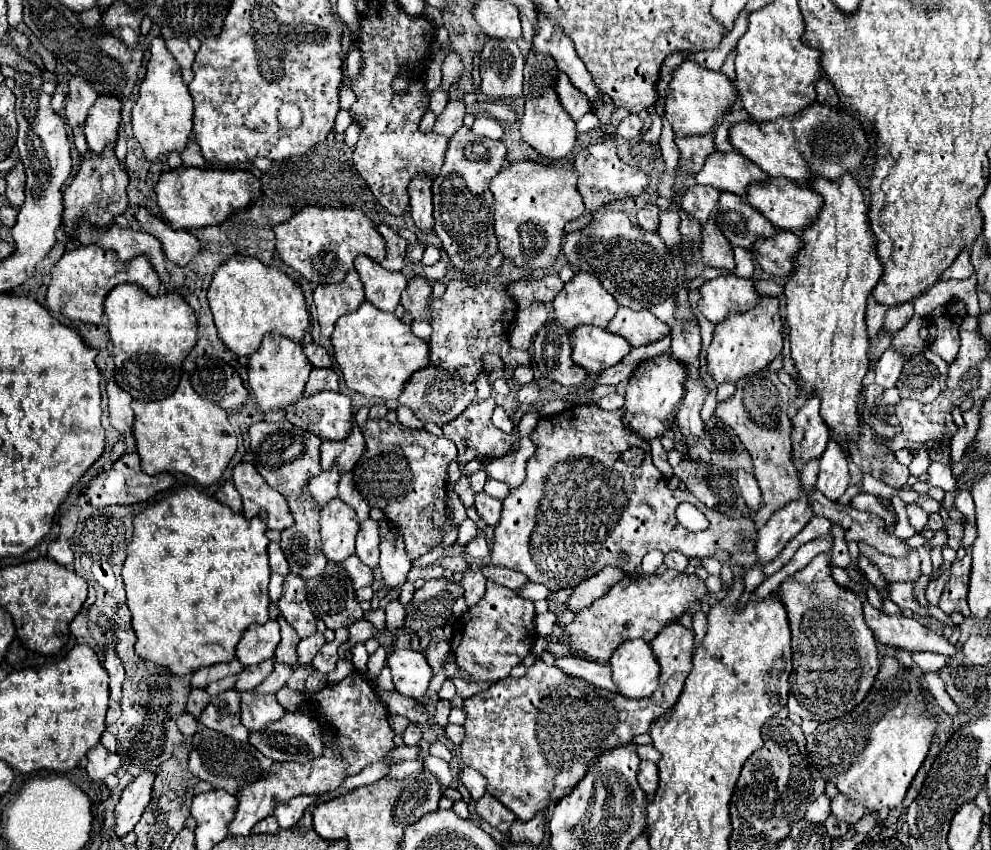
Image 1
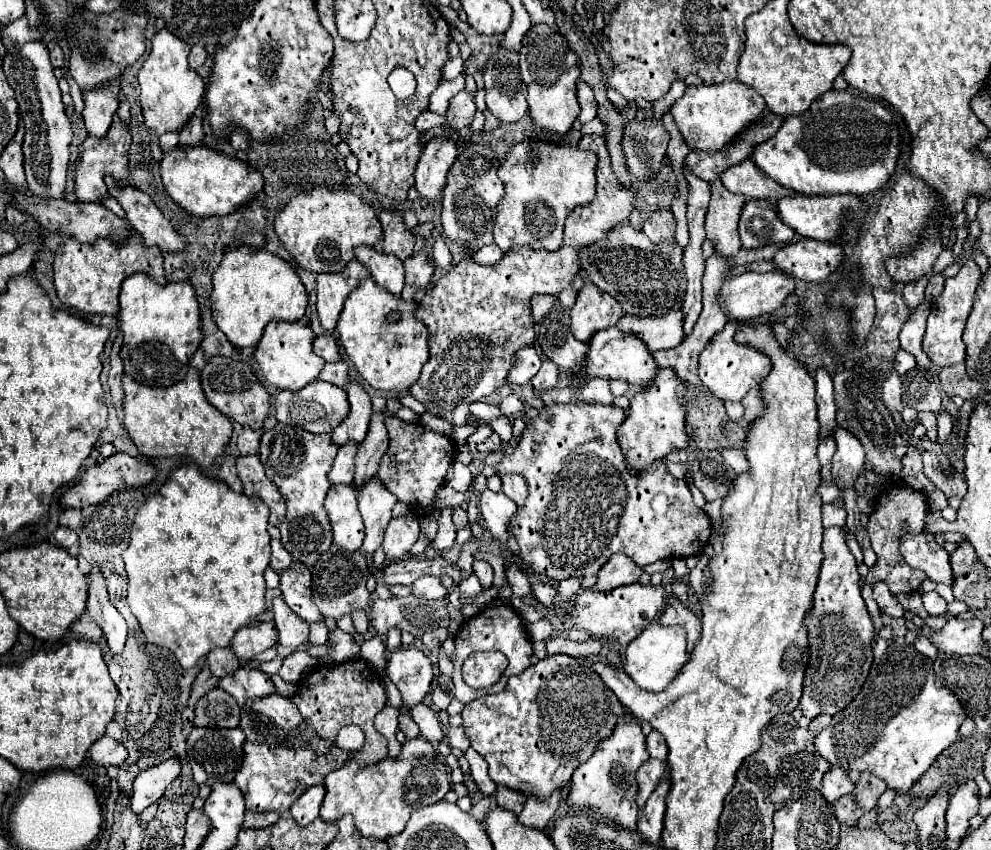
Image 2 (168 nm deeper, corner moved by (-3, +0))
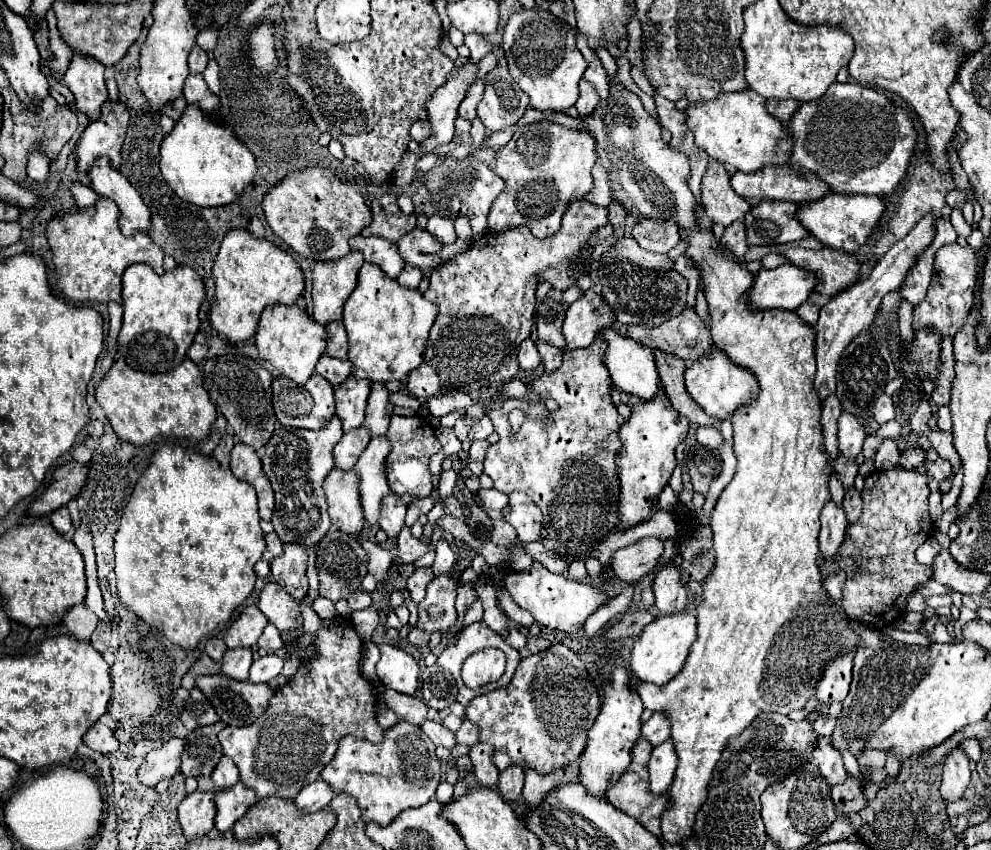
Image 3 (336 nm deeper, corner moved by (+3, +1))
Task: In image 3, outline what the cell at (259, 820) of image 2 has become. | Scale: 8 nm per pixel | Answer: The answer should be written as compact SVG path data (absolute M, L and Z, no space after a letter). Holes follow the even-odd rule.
M237 782L233 788L225 788L221 792L217 790L215 802L217 802L215 826L219 832L229 832L233 824L249 810L249 806L257 802L257 796L241 782Z

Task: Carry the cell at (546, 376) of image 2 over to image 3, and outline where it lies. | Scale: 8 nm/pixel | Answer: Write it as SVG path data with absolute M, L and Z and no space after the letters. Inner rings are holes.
M537 340L537 348L541 354L541 364L545 372L553 372L557 370L557 366L561 366L561 358L563 358L563 350L555 348L543 340Z

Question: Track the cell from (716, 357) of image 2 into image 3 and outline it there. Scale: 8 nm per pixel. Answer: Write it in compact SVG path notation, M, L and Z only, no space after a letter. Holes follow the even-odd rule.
M713 348L709 358L699 358L697 362L689 364L685 370L685 386L691 398L717 422L731 418L737 408L751 404L759 394L759 386L753 374L741 370L741 366L733 366L733 362L729 362L729 358L725 358L725 354L721 354L717 348Z

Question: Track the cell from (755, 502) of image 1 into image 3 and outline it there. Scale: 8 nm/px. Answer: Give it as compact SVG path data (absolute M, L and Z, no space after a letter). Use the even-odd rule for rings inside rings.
M699 426L697 428L697 442L703 446L709 446L709 448L719 448L723 438L715 426Z

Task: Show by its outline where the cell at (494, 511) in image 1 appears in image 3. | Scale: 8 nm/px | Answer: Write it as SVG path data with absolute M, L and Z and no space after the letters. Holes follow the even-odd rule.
M481 488L481 490L477 492L477 496L481 498L485 510L503 510L503 508L509 504L507 494L503 494L503 492L495 490L495 488L491 488L491 490Z

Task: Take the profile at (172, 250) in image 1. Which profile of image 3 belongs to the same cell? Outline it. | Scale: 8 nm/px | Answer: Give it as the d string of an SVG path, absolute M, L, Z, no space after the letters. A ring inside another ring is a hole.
M99 156L89 170L91 188L99 196L115 200L119 208L119 228L125 236L141 230L147 232L151 226L151 212L139 192L127 182L127 178L115 170L107 156Z

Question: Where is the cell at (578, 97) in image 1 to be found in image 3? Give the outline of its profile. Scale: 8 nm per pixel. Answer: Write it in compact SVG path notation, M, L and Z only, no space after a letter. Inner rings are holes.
M581 80L581 82L579 82L579 92L581 92L581 96L579 96L579 100L575 102L577 112L579 112L579 114L591 114L591 112L595 110L595 106L599 104L599 94L597 94L595 86L589 84L587 80Z

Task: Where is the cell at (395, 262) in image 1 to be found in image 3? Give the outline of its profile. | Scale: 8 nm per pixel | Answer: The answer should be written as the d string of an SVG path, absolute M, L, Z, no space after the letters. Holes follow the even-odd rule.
M385 194L381 198L375 198L371 202L371 214L373 222L363 228L363 236L381 236L391 242L397 242L403 234L415 228L417 216L413 214L403 214L401 208L397 206L397 198L393 194Z

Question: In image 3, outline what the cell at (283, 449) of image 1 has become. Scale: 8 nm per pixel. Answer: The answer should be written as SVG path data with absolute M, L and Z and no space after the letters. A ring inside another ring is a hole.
M335 414L319 430L277 426L271 440L267 442L263 454L263 470L275 492L275 510L271 524L275 526L281 542L301 542L303 546L311 548L327 534L331 520L327 514L327 500L321 486L325 476L335 468L333 446L341 440L341 436L341 420Z

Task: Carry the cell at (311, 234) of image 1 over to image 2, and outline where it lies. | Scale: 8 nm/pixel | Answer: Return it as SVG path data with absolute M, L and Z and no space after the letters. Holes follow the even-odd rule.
M317 187L315 191L307 191L303 195L297 195L289 201L289 205L283 207L283 211L275 217L275 233L279 235L283 247L289 251L289 255L301 265L303 269L311 273L337 273L343 271L345 265L353 259L353 249L359 245L377 245L383 239L383 231L379 227L379 219L375 211L363 203L353 193L337 193L327 187Z

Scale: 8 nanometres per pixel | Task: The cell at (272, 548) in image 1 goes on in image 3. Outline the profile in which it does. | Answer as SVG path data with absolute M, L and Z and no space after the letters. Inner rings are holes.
M271 532L271 534L265 534L265 540L267 540L267 550L263 552L263 560L271 560L271 558L279 556L281 550L283 550L279 536L275 532Z

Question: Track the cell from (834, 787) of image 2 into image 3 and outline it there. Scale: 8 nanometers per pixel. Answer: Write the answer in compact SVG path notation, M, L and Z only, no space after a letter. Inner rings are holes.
M817 734L817 748L813 750L813 760L817 764L817 768L821 770L821 774L825 776L825 780L835 786L837 782L845 780L845 766L841 760L841 752L833 746L833 738L831 736L819 736Z

